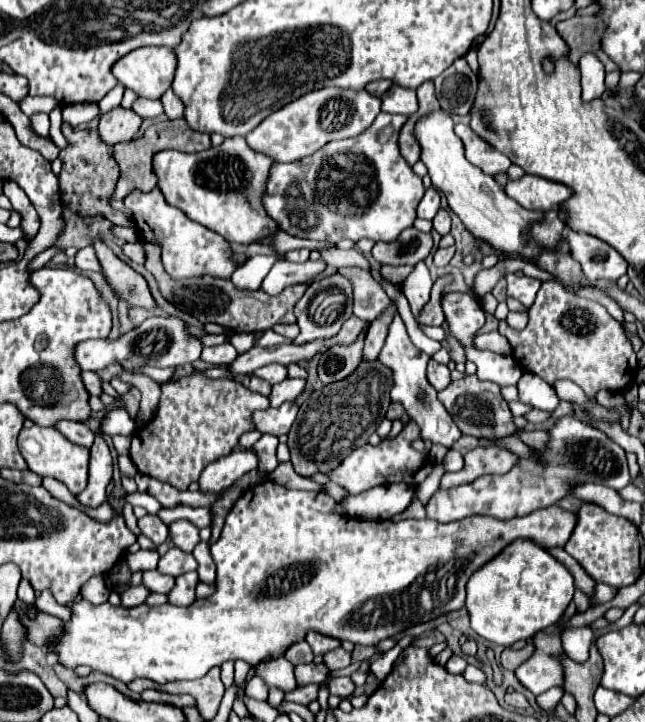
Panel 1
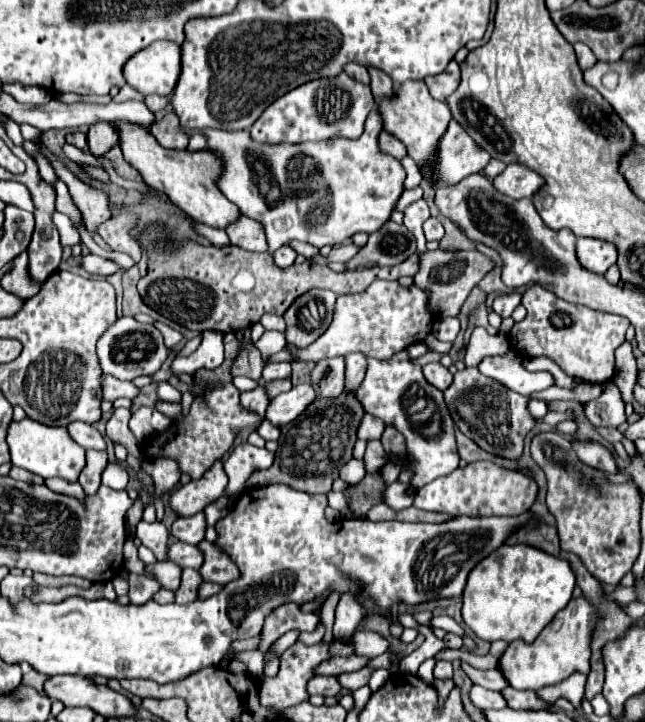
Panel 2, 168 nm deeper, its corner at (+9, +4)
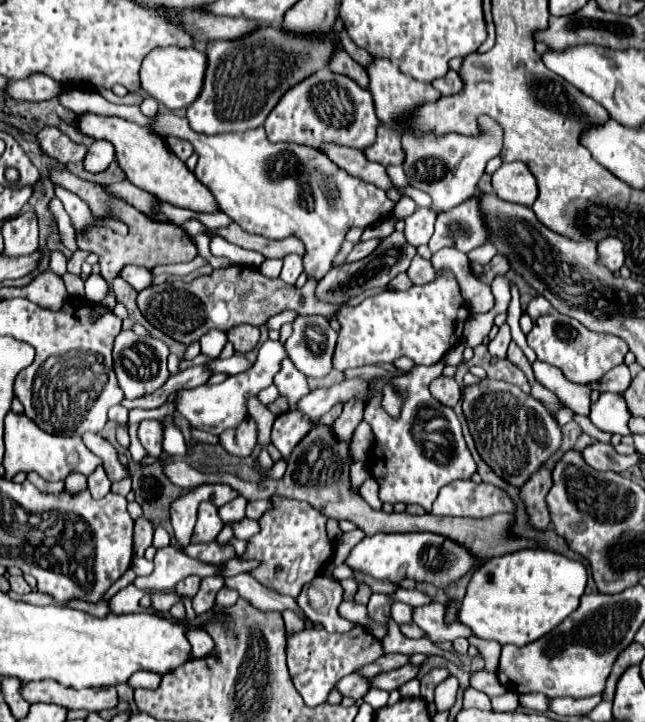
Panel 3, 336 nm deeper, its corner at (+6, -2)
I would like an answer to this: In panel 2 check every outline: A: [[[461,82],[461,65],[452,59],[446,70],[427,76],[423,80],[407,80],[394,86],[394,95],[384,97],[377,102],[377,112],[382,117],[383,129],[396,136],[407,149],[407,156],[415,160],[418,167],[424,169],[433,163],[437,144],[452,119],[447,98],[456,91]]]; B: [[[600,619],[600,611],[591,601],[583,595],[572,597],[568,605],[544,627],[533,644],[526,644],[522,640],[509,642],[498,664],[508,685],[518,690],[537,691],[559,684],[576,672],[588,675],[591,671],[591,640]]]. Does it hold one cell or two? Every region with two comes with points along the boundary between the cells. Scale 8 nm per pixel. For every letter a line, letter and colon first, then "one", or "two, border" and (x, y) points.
A: two, border (424, 79), (423, 82), (429, 93), (436, 99), (446, 103)
B: one

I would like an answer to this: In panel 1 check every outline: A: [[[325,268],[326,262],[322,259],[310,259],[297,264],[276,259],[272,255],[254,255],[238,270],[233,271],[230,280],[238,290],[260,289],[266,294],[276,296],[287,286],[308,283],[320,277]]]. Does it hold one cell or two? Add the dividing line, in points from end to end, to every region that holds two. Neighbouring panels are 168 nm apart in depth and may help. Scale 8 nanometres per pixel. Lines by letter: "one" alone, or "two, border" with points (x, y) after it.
A: two, border (276, 259), (261, 280), (260, 288)

